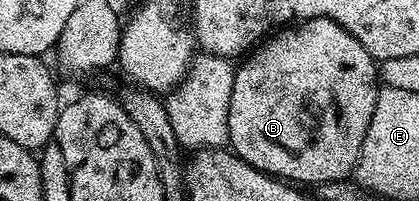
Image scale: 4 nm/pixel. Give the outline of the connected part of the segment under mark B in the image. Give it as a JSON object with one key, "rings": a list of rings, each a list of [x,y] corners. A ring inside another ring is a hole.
{"rings":[[[312,18],[308,20],[303,20],[298,24],[283,28],[278,32],[275,32],[272,36],[269,36],[256,50],[252,51],[236,69],[234,87],[232,91],[232,99],[230,101],[229,109],[229,146],[235,155],[240,156],[244,161],[248,161],[253,168],[260,169],[262,172],[268,172],[269,175],[273,175],[275,178],[280,178],[284,181],[295,183],[298,185],[306,185],[302,183],[328,183],[330,181],[338,181],[350,174],[350,176],[355,172],[357,168],[359,153],[362,152],[363,139],[367,135],[368,125],[371,123],[372,113],[375,111],[375,101],[380,90],[380,85],[378,82],[378,65],[374,58],[364,49],[364,45],[360,44],[350,33],[348,33],[341,25],[332,21],[330,18]]]}

